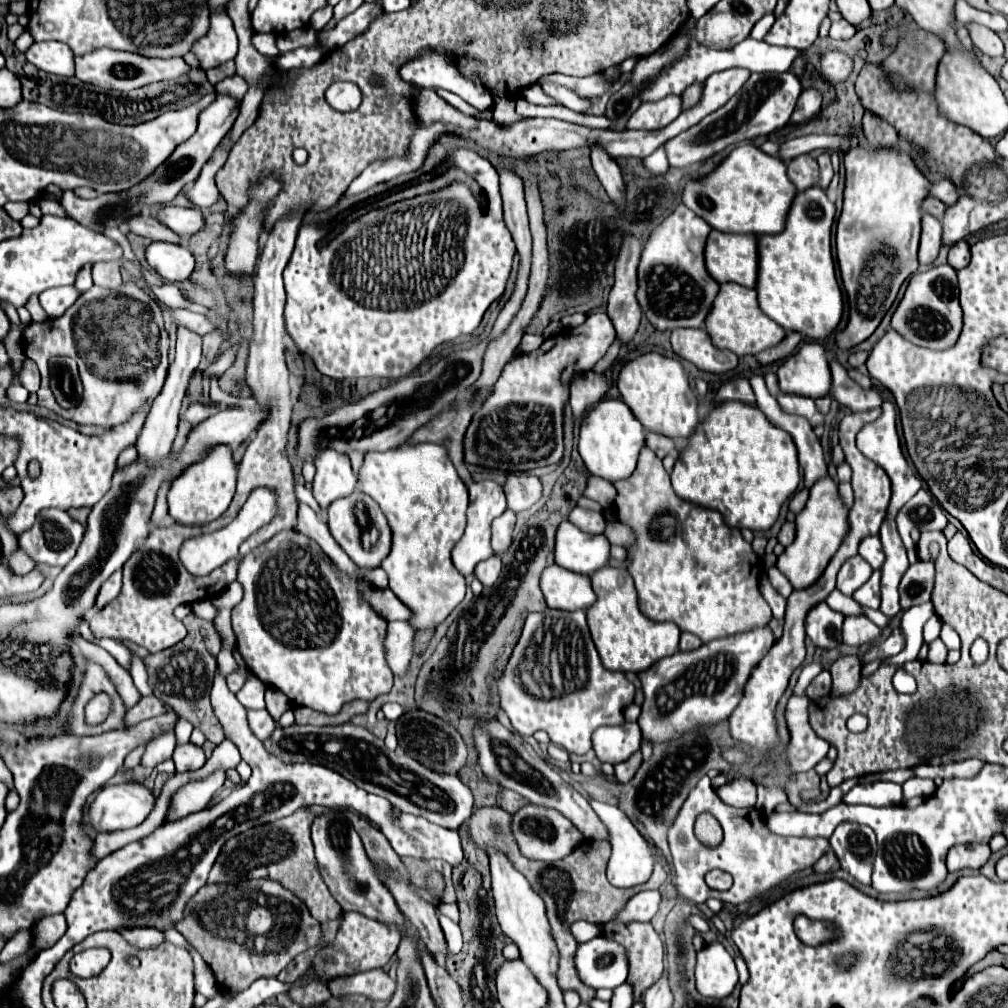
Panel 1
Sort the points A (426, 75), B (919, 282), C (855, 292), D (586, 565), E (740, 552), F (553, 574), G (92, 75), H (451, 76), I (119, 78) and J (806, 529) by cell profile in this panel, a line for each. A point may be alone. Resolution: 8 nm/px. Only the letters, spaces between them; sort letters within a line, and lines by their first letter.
A H
B
C
D
E
F
G I
J

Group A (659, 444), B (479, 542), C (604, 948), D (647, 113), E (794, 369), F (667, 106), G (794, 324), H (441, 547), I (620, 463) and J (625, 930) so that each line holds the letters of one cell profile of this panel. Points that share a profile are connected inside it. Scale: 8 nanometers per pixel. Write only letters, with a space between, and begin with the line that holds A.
A
B
C
D F
E
G
H
I
J

